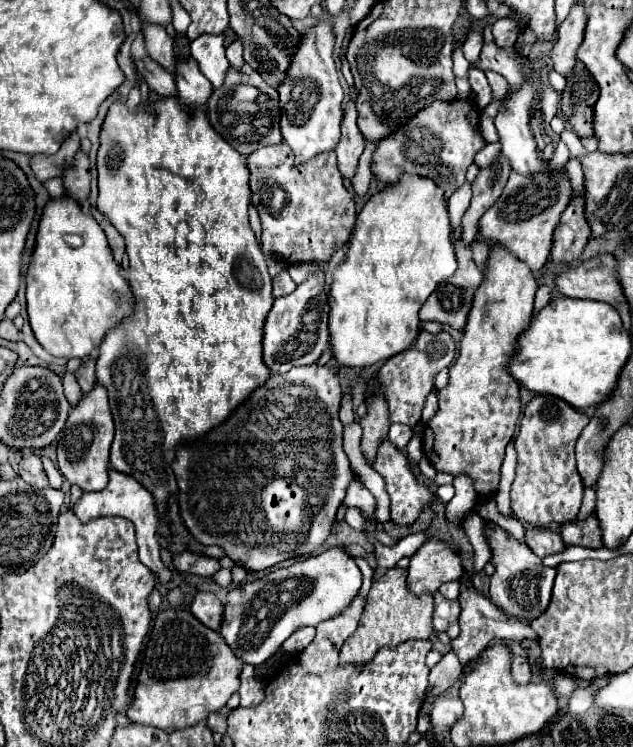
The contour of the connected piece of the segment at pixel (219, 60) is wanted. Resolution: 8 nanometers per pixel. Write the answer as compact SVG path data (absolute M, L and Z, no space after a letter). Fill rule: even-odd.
M199 36L191 42L191 56L197 60L201 74L213 84L213 88L223 86L229 62L225 58L223 36Z

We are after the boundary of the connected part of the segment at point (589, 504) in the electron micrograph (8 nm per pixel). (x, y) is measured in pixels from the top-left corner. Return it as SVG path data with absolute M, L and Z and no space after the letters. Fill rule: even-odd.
M587 488L587 490L585 490L585 496L583 496L583 506L581 506L579 516L577 516L575 522L585 520L587 516L593 514L593 510L595 510L595 490L593 490L593 488Z

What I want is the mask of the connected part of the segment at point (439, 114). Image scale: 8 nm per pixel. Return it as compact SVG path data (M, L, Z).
M471 100L433 102L423 108L403 130L391 134L383 142L377 142L373 156L373 174L389 184L397 184L403 174L415 174L431 178L445 192L445 200L455 190L453 182L463 182L467 168L473 164L475 154L485 148L485 140L479 130L479 110Z

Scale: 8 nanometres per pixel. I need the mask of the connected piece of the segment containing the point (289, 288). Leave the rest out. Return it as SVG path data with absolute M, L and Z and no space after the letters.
M281 270L281 272L273 278L273 296L275 296L275 298L285 296L285 294L291 294L295 288L297 288L297 284L291 280L291 276L289 276L287 270Z

